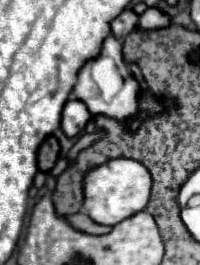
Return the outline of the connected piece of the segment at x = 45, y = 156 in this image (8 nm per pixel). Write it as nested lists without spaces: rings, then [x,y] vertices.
[[[49,136],[41,146],[39,146],[39,154],[37,154],[37,162],[39,162],[39,170],[41,172],[49,172],[55,162],[59,158],[59,142],[55,136]]]

